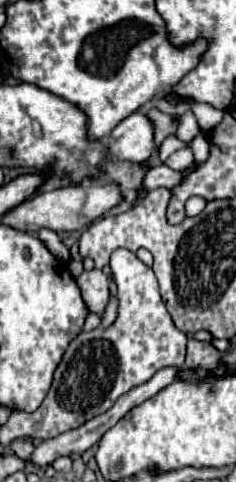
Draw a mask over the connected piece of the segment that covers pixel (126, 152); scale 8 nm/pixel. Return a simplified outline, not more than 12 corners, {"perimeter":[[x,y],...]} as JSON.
{"perimeter":[[137,111],[107,137],[107,159],[145,161],[153,125]]}

